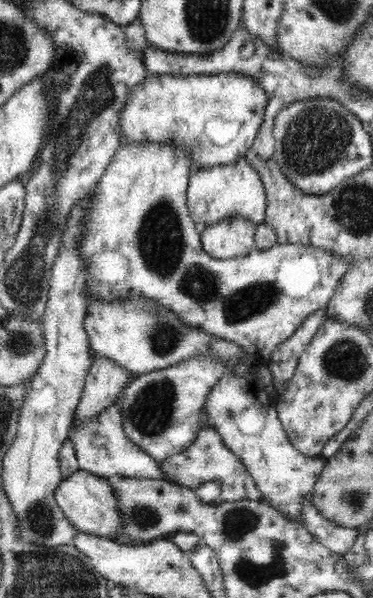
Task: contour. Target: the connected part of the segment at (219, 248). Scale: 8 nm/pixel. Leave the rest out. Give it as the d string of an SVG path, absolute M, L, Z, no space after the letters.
M236 218L207 226L201 233L204 251L213 259L239 259L255 247L257 224Z

